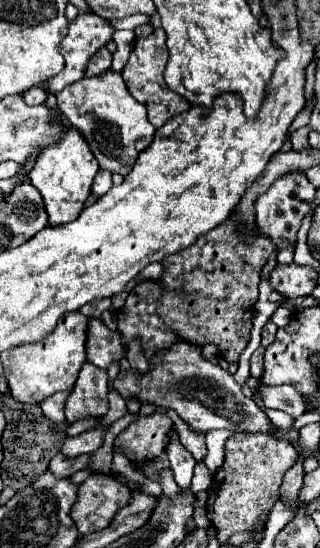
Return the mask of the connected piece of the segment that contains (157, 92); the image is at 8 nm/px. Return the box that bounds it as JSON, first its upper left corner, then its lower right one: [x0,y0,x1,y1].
[121,29,191,127]

